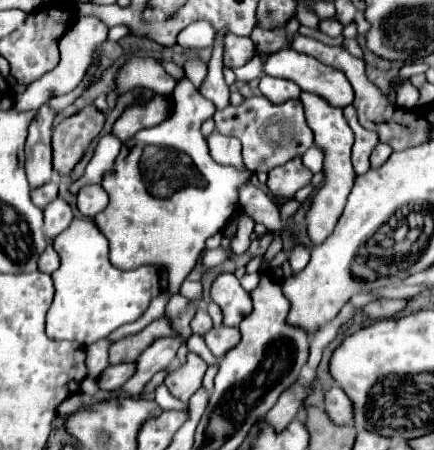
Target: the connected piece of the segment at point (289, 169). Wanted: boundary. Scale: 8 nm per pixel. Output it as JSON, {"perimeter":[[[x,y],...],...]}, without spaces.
{"perimeter":[[[300,157],[288,161],[286,165],[274,167],[268,173],[268,189],[272,195],[284,195],[292,197],[300,187],[308,185],[312,179],[312,173],[302,165]]]}

